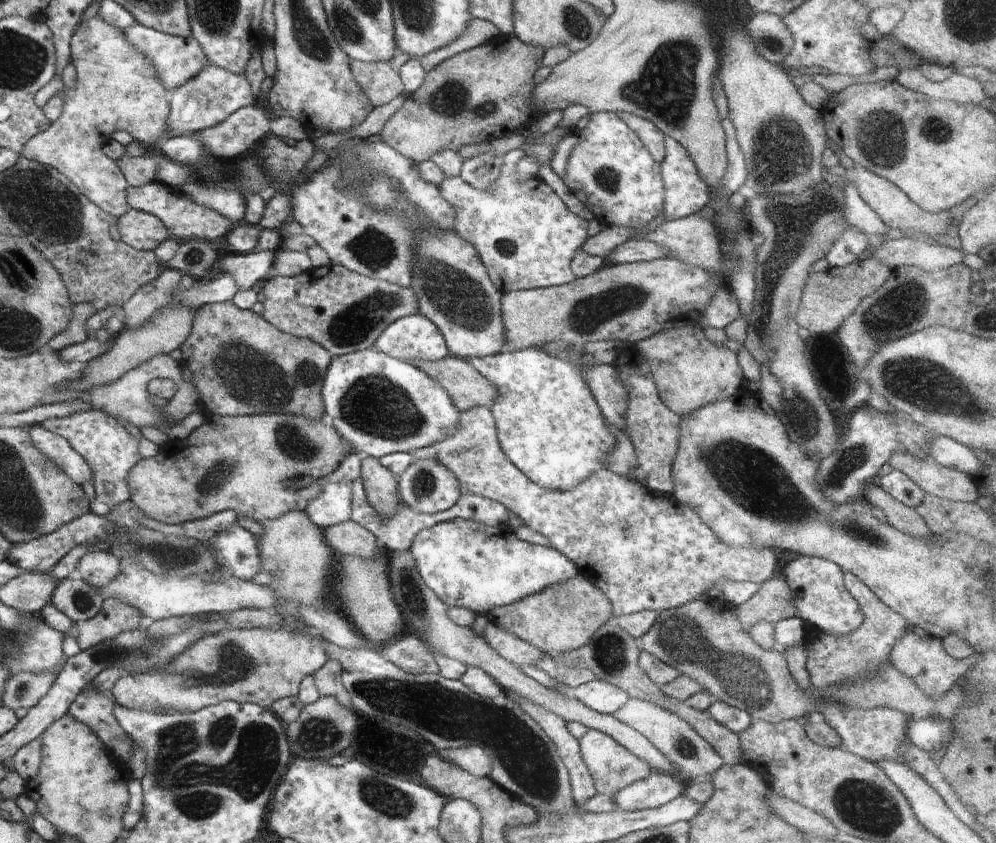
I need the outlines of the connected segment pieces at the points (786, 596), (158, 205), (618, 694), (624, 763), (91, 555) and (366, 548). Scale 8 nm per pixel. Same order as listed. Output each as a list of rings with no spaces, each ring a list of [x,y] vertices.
[[[782,572],[766,580],[747,602],[737,607],[742,627],[748,630],[756,622],[775,625],[781,619],[796,617],[792,592]]]
[[[157,180],[139,188],[129,186],[128,202],[129,209],[143,211],[156,216],[166,226],[171,237],[178,242],[194,239],[212,242],[212,240],[230,232],[234,225],[216,210],[208,208],[208,206],[202,206],[202,204],[190,202],[181,191],[178,191],[178,188],[167,186]]]
[[[599,679],[571,690],[571,695],[598,713],[612,715],[629,697],[624,690]]]
[[[588,728],[588,732],[578,739],[578,744],[584,765],[588,768],[595,790],[599,794],[612,797],[622,788],[626,788],[638,780],[643,780],[652,773],[646,762],[632,756],[630,752],[626,751],[626,748],[615,742],[608,734],[603,734],[598,730]]]
[[[92,550],[84,554],[76,568],[76,575],[90,585],[106,586],[118,574],[121,574],[120,562],[109,551]]]
[[[353,521],[326,529],[324,538],[337,556],[348,555],[368,560],[381,549],[374,534]]]

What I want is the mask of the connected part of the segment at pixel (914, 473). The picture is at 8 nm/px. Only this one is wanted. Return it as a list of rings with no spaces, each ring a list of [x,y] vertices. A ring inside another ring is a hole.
[[[894,452],[888,463],[893,470],[908,476],[925,494],[951,502],[976,503],[979,498],[970,475],[938,465],[928,459],[920,460],[908,452]]]

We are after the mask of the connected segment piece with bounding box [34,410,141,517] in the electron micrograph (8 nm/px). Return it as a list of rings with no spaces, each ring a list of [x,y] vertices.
[[[80,410],[80,412],[74,412],[70,416],[62,416],[62,418],[44,418],[42,422],[34,422],[34,426],[42,426],[44,430],[50,430],[58,436],[62,436],[78,454],[86,460],[88,466],[94,474],[94,488],[96,494],[94,494],[94,500],[90,510],[97,516],[110,516],[114,512],[114,508],[122,502],[127,502],[130,499],[130,487],[126,480],[129,480],[130,470],[136,466],[138,460],[141,460],[138,447],[140,446],[140,440],[136,436],[132,436],[121,422],[114,420],[112,416],[104,414],[104,412],[96,410]]]

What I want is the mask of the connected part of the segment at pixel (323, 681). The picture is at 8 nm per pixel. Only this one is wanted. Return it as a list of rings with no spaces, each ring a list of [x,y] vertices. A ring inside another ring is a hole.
[[[330,658],[322,668],[312,674],[312,680],[314,680],[316,688],[318,688],[318,694],[320,694],[321,697],[332,696],[332,698],[338,700],[338,704],[342,706],[344,710],[348,708],[348,710],[352,711],[350,696],[343,686],[340,676],[342,676],[342,666],[340,662]]]

